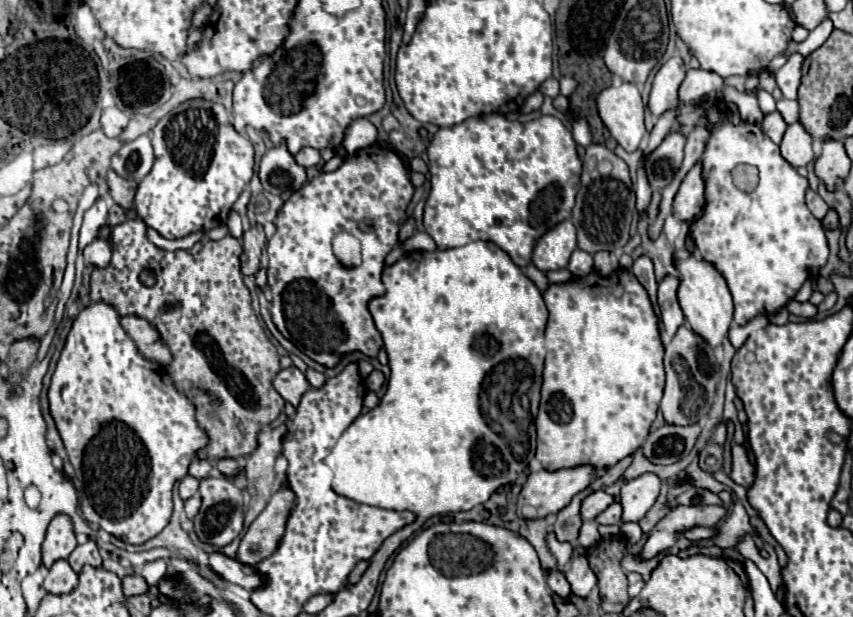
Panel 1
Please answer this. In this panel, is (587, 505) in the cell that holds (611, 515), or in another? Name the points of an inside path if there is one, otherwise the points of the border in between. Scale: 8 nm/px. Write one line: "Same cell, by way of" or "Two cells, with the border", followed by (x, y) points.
Two cells, with the border (595, 521), (596, 516), (598, 516), (598, 514), (604, 512), (604, 510), (606, 510), (606, 508), (608, 508), (610, 504), (613, 504), (615, 502)

